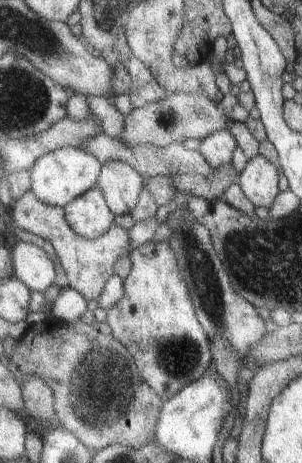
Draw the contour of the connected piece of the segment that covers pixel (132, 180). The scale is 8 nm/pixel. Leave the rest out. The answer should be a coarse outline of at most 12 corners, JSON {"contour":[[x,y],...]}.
{"contour":[[107,161],[97,186],[116,215],[132,213],[145,178],[124,161]]}

